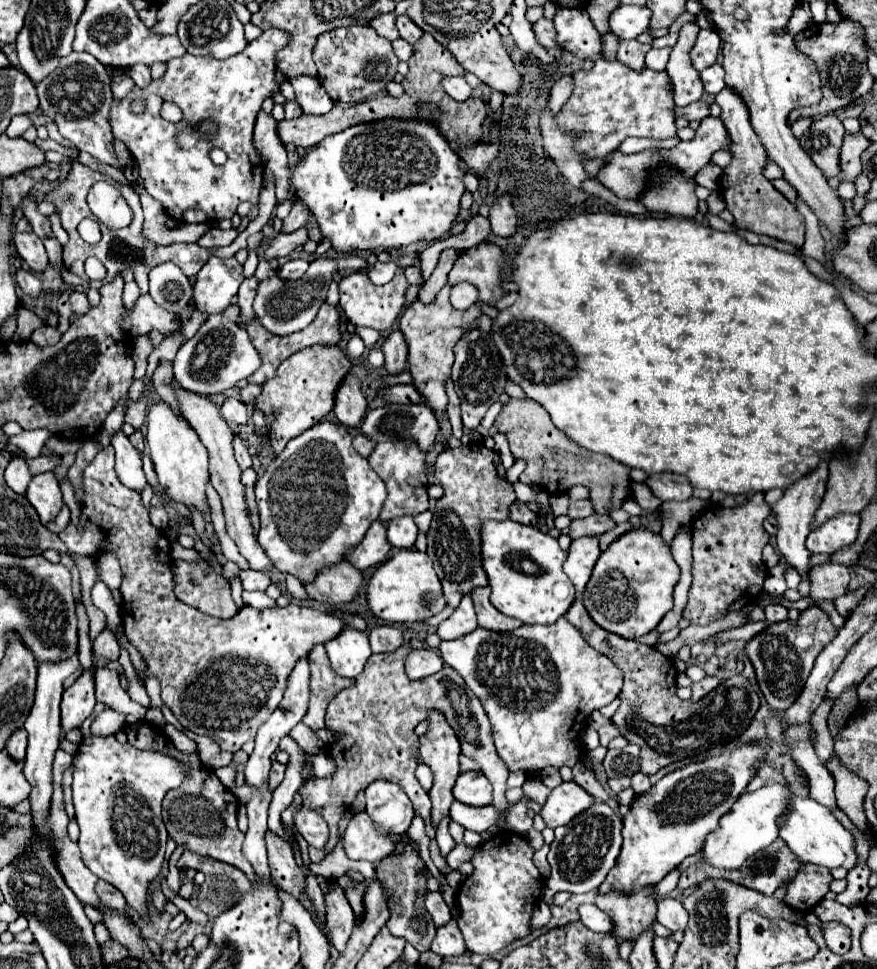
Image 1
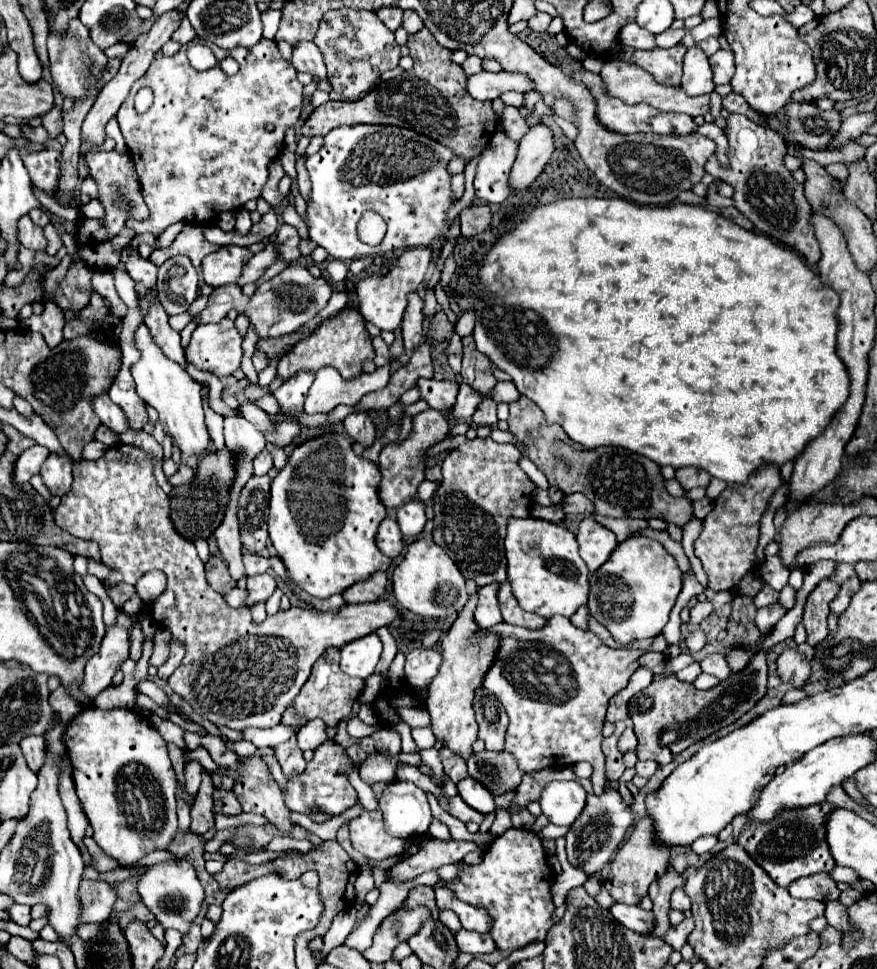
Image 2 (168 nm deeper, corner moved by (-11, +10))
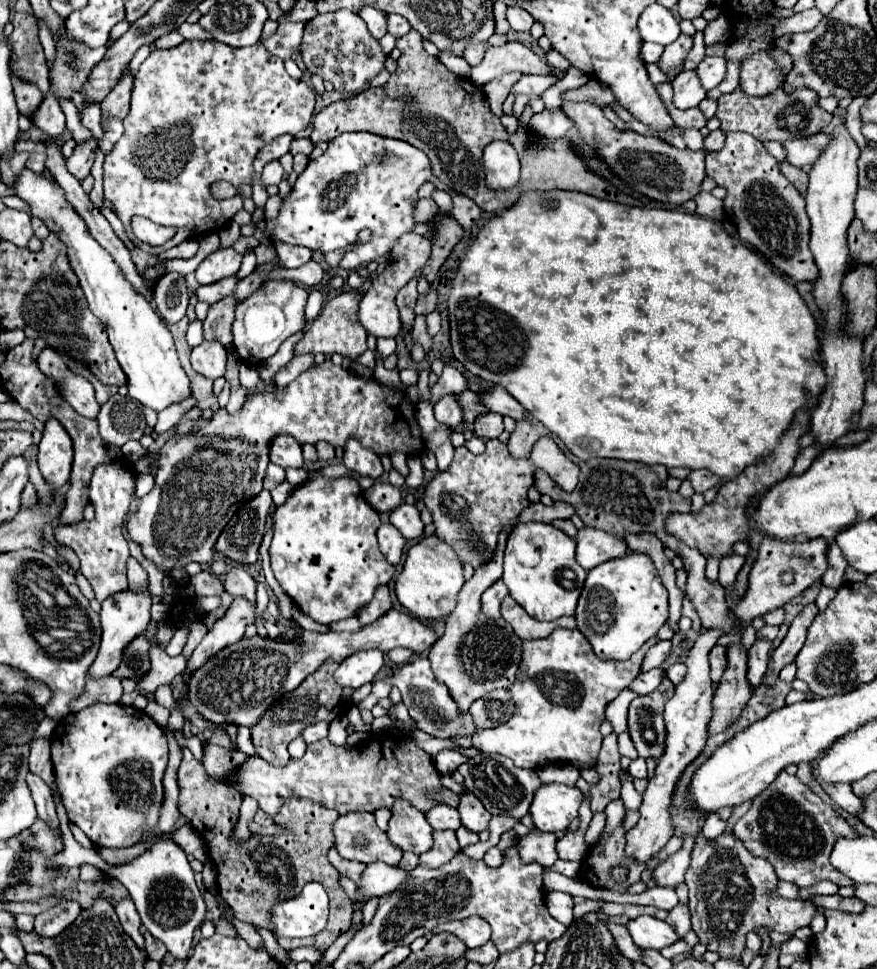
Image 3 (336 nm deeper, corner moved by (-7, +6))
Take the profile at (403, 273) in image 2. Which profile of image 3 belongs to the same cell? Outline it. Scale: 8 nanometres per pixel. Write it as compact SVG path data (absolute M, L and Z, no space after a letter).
M404 234L404 238L400 238L400 244L396 244L396 250L392 250L392 254L398 254L398 258L390 260L390 264L384 268L382 274L378 274L378 278L372 282L372 286L368 288L368 292L362 296L360 300L360 310L358 310L358 320L360 324L366 328L368 334L380 338L394 338L400 332L400 318L398 318L398 308L396 308L396 294L402 286L406 286L420 270L422 266L428 262L432 252L432 244L426 236L420 234Z

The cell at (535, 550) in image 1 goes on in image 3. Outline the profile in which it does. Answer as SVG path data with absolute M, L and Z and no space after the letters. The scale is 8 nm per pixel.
M516 524L504 550L504 584L510 596L536 620L572 616L584 586L586 570L576 564L576 542L552 524Z

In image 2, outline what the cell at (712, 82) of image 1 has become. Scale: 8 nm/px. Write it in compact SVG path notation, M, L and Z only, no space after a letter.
M718 50L710 56L710 66L714 72L714 84L728 84L734 76L734 54L730 50Z

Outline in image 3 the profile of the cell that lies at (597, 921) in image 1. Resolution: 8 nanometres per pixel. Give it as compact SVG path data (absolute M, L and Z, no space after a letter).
M638 916L628 920L626 924L634 944L638 944L640 948L664 948L674 944L678 938L674 934L674 930L664 922L658 920L654 916Z

